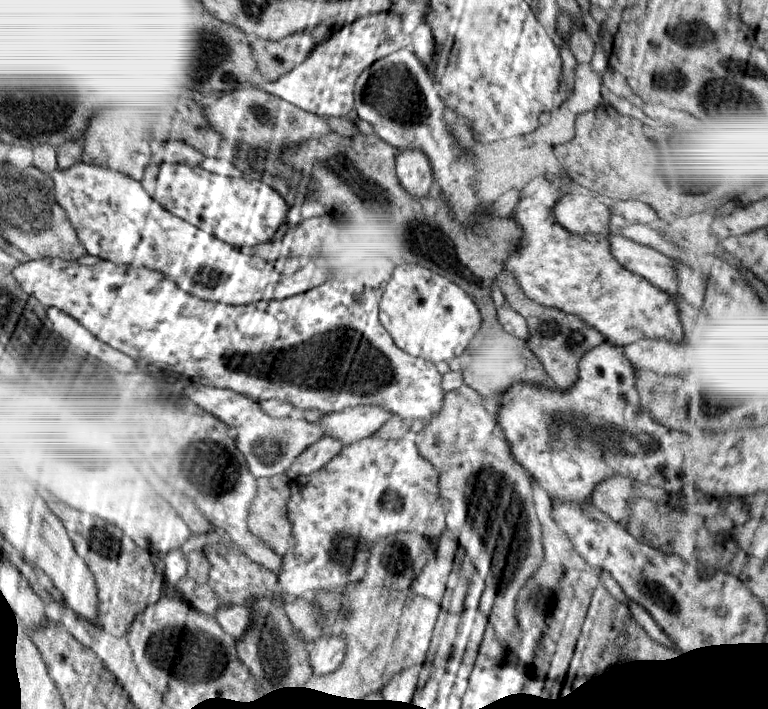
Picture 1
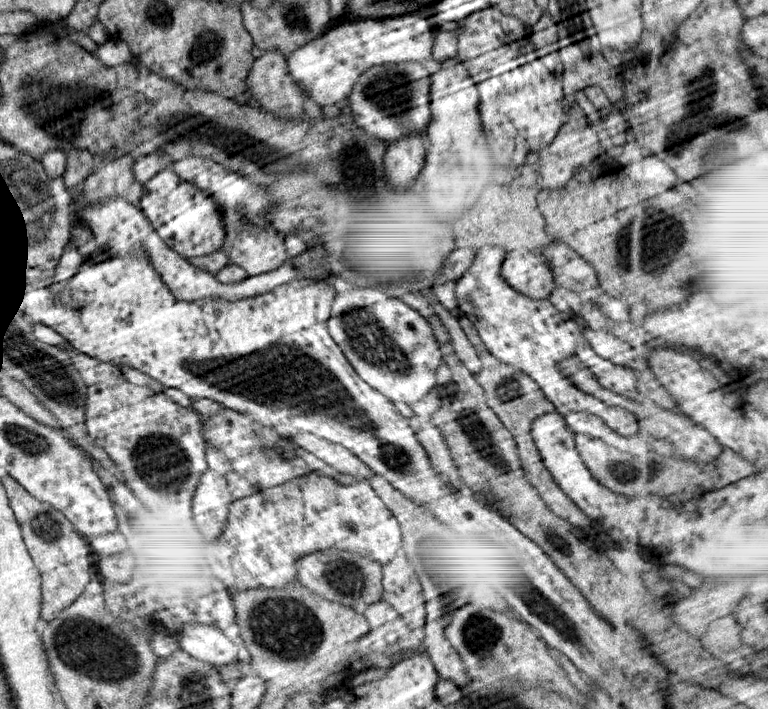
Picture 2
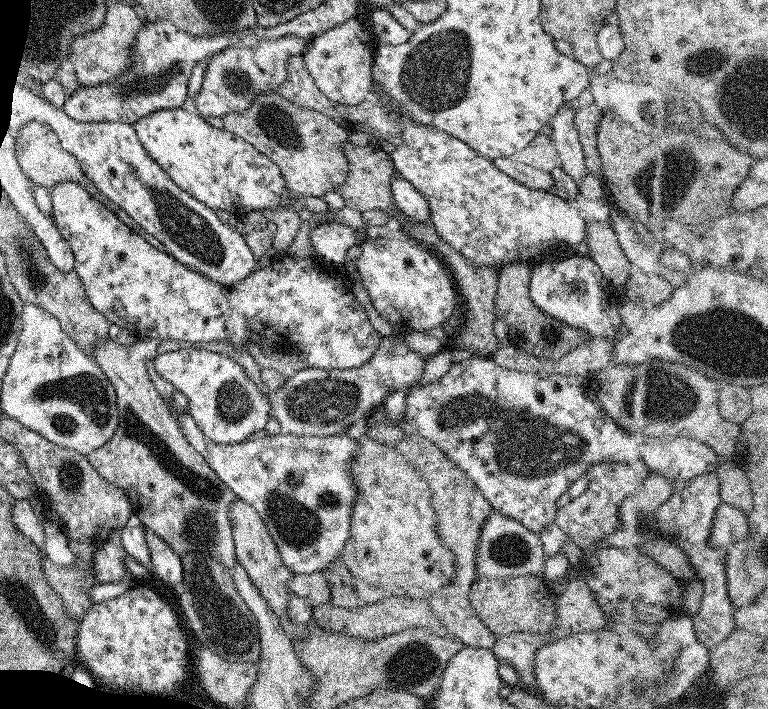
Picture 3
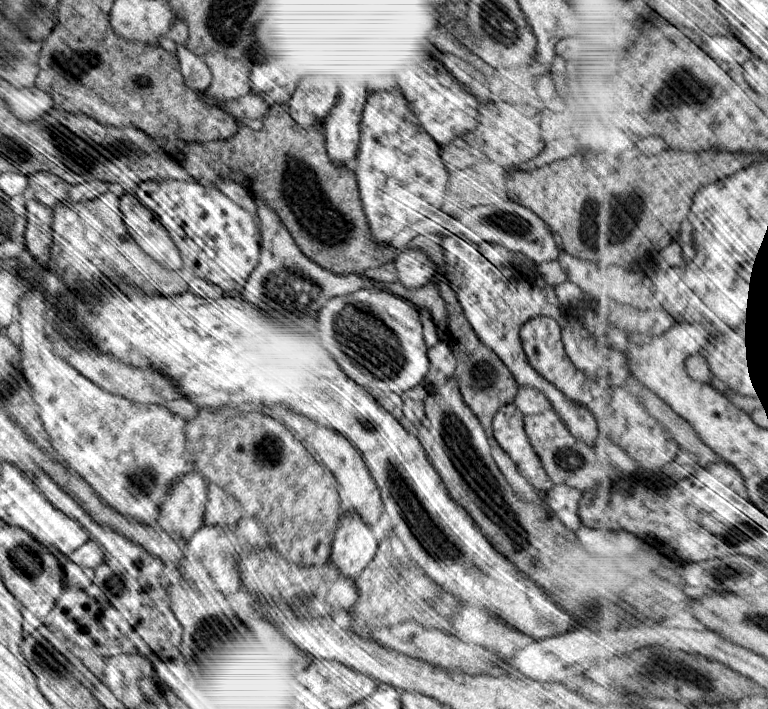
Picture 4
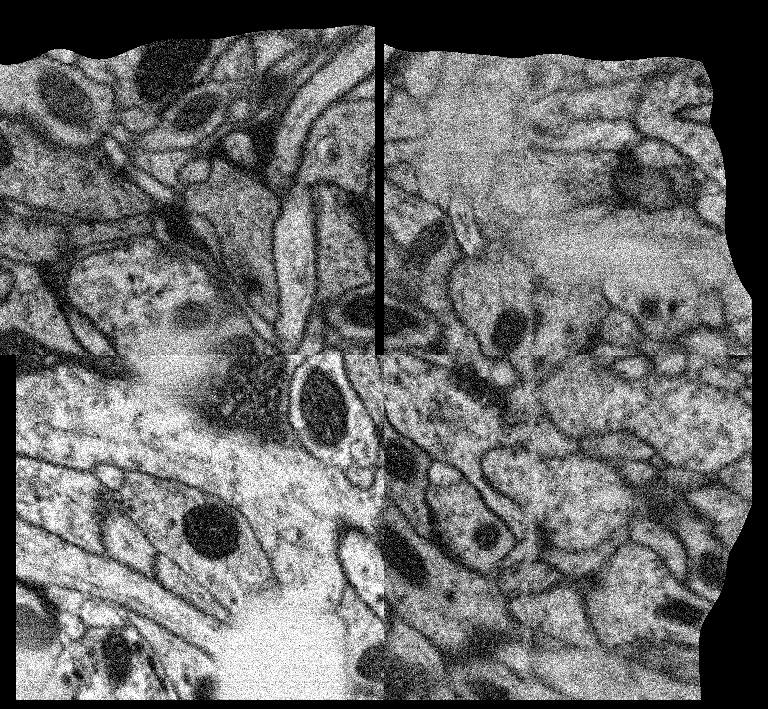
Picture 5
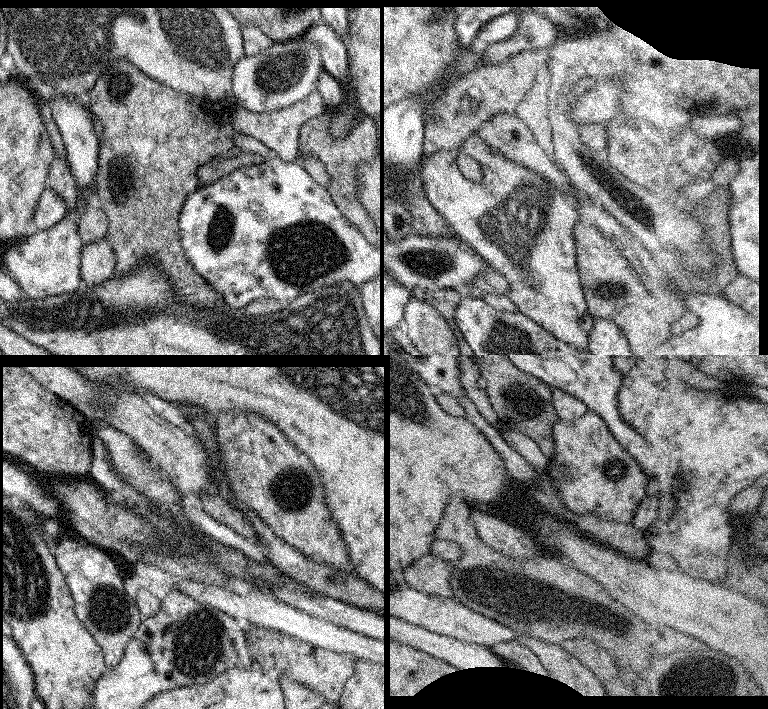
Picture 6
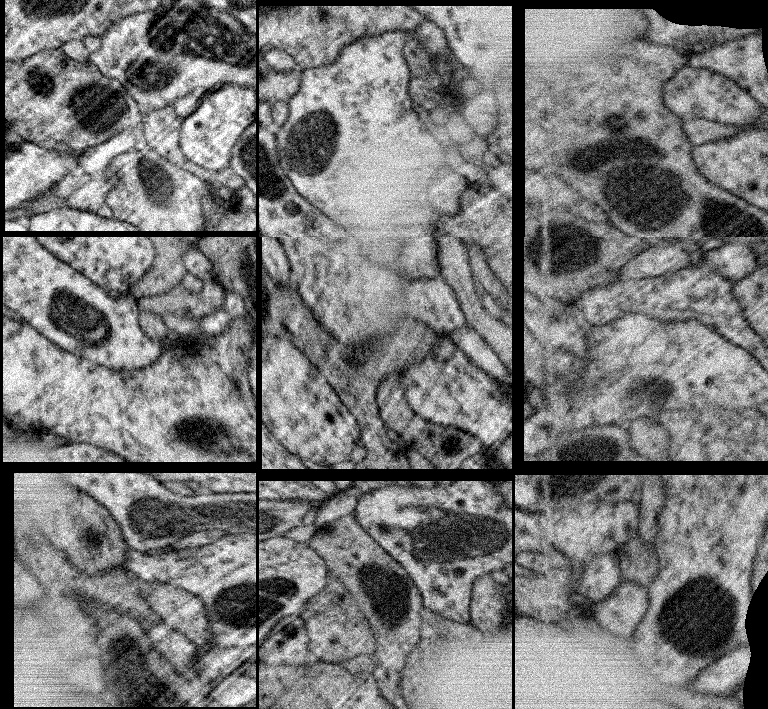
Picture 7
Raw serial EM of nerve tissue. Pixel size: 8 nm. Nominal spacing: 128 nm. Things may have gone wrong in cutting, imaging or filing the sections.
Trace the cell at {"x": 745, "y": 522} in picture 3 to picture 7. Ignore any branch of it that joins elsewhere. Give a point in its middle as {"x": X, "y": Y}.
{"x": 620, "y": 616}

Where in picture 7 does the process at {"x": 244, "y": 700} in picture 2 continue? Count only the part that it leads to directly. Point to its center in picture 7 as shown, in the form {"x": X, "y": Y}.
{"x": 231, "y": 692}

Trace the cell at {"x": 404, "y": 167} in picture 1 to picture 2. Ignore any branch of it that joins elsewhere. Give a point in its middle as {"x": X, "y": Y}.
{"x": 404, "y": 157}

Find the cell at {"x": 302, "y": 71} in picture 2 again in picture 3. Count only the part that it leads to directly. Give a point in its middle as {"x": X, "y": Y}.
{"x": 339, "y": 62}

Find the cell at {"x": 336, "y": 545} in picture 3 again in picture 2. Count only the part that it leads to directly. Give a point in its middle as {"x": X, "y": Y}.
{"x": 265, "y": 535}

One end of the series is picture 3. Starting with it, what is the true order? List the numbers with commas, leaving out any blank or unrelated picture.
3, 7, 1, 2, 4, 5, 6

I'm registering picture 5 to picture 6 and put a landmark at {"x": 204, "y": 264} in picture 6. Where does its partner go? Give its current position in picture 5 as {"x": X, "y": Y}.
{"x": 84, "y": 322}

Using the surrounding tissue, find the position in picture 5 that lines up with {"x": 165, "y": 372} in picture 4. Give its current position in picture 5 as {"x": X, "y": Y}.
{"x": 116, "y": 448}

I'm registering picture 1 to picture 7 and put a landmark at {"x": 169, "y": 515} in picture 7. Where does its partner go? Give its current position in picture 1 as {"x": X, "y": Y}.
{"x": 284, "y": 439}

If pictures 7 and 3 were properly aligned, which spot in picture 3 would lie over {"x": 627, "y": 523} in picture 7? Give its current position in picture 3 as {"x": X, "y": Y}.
{"x": 717, "y": 465}

